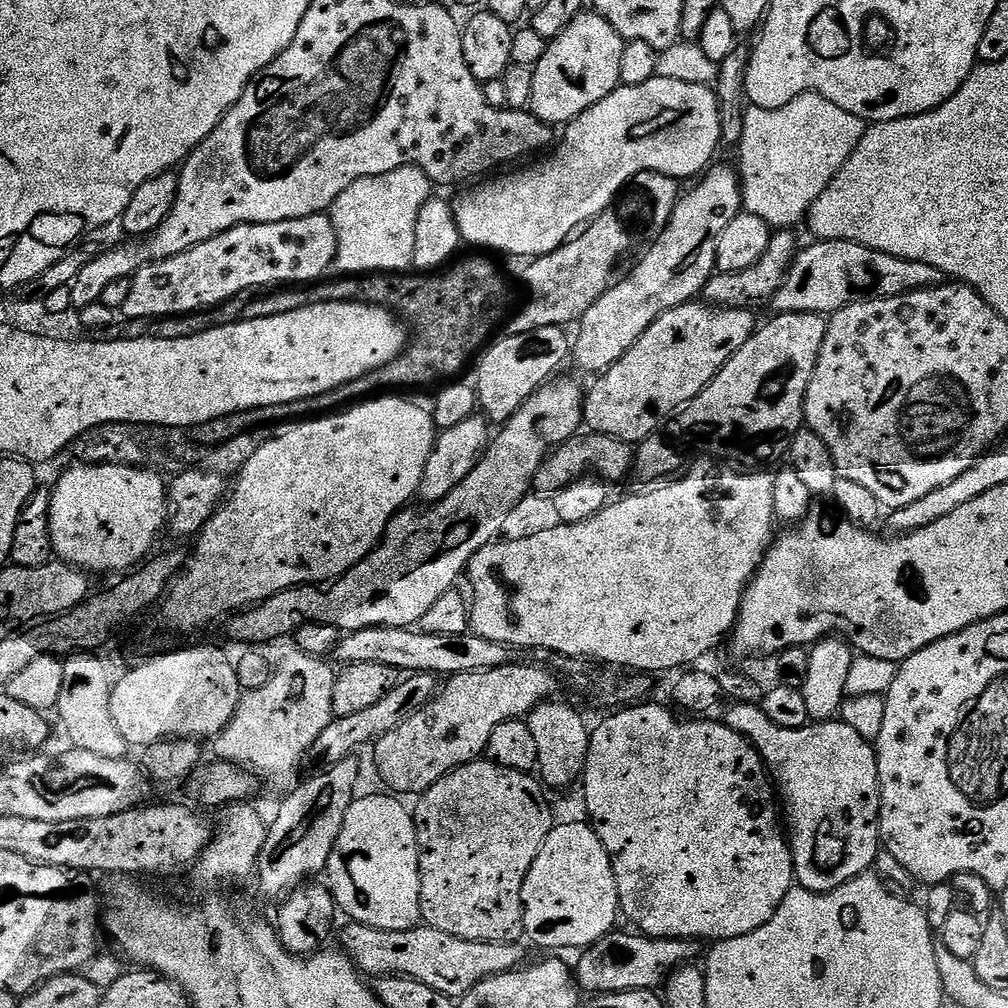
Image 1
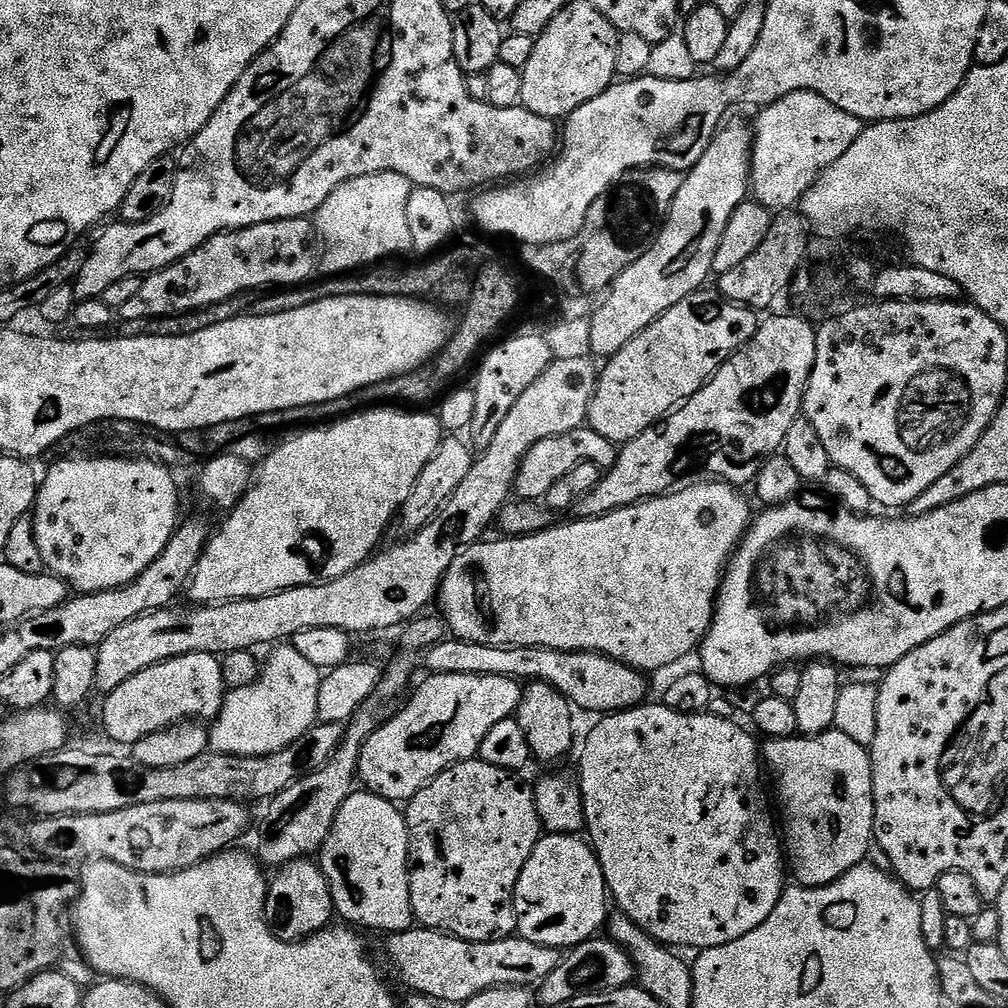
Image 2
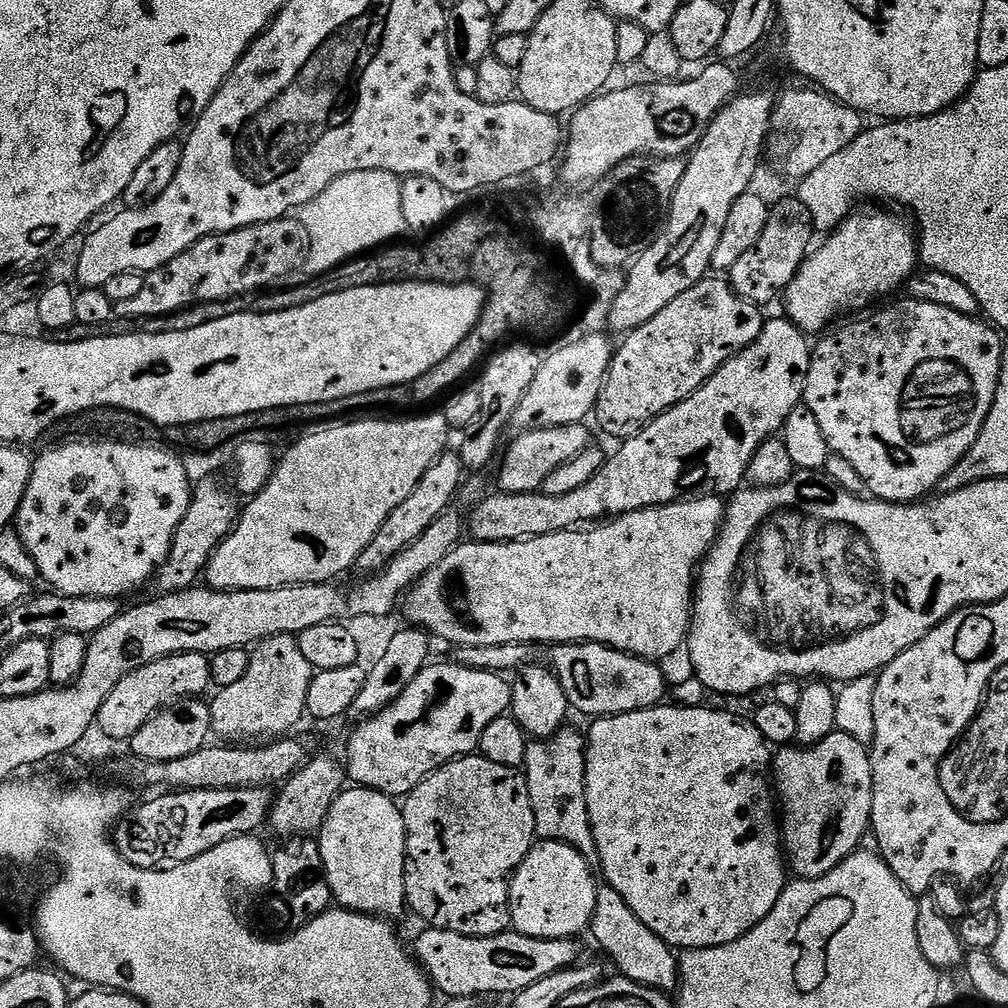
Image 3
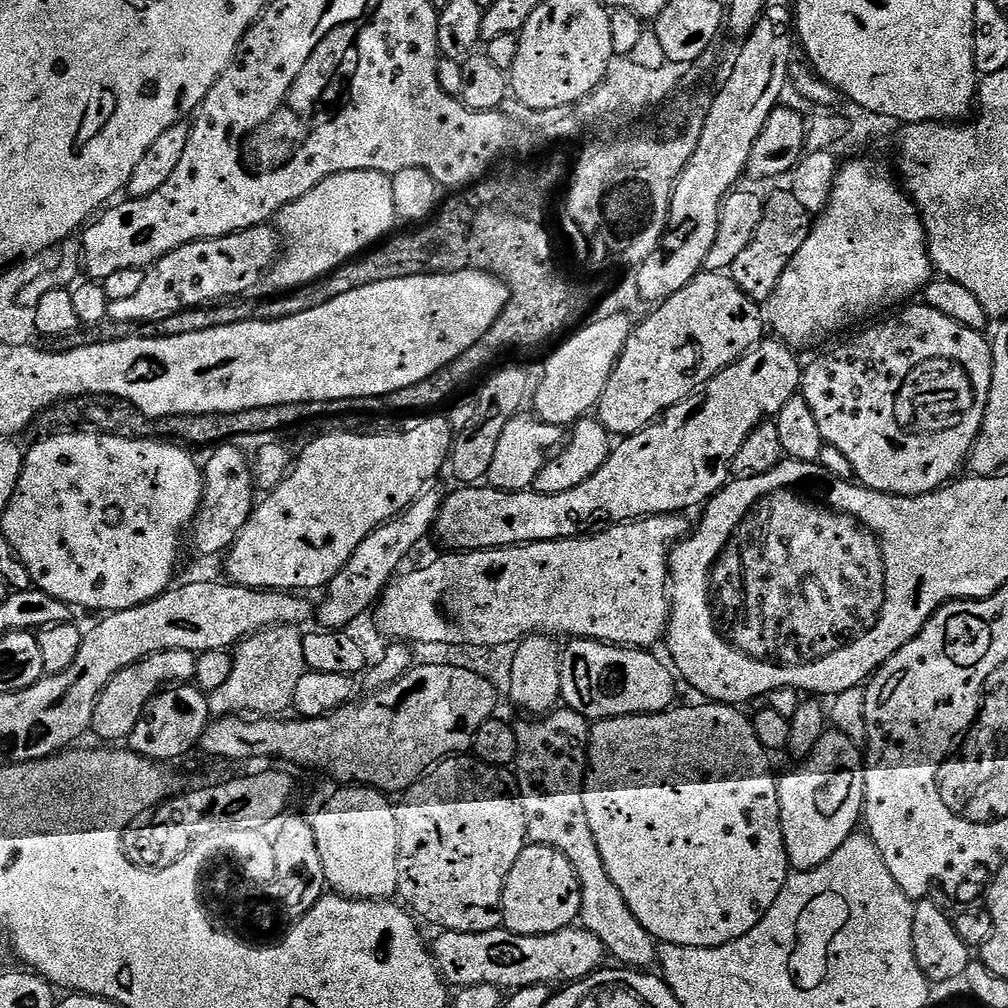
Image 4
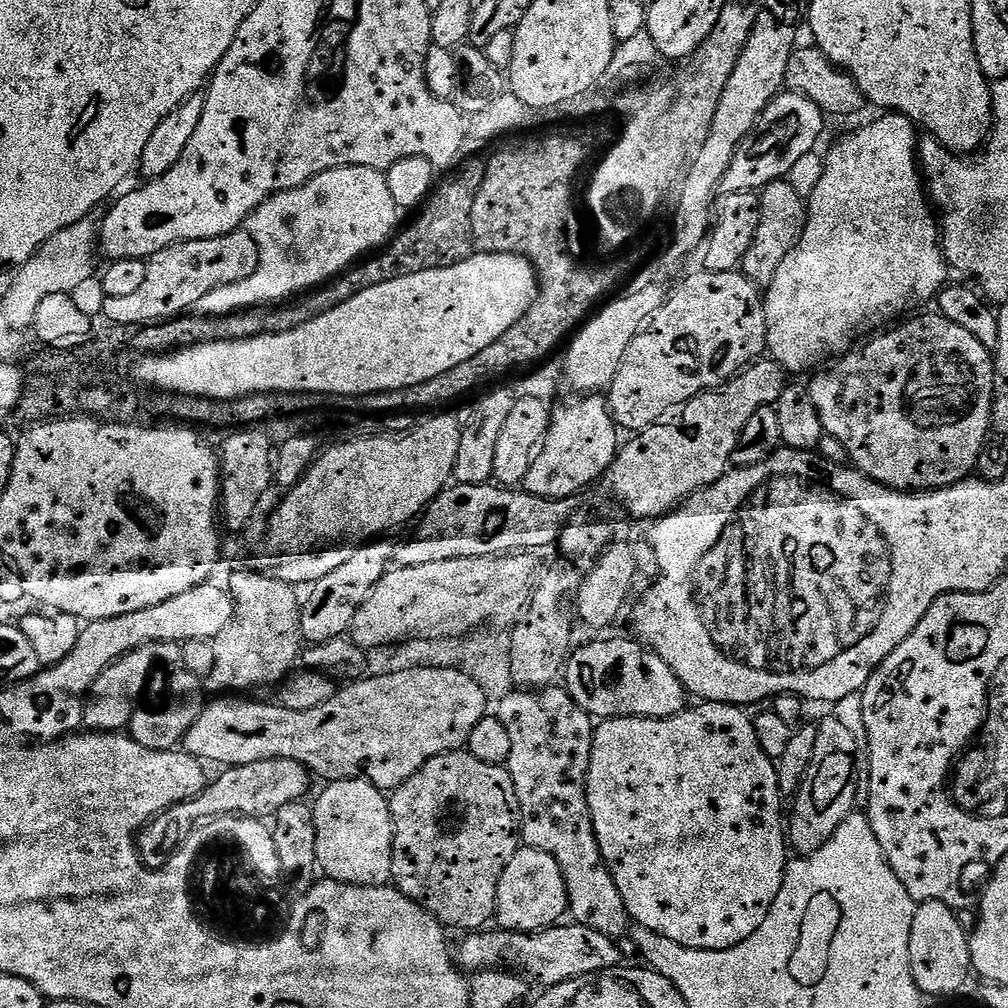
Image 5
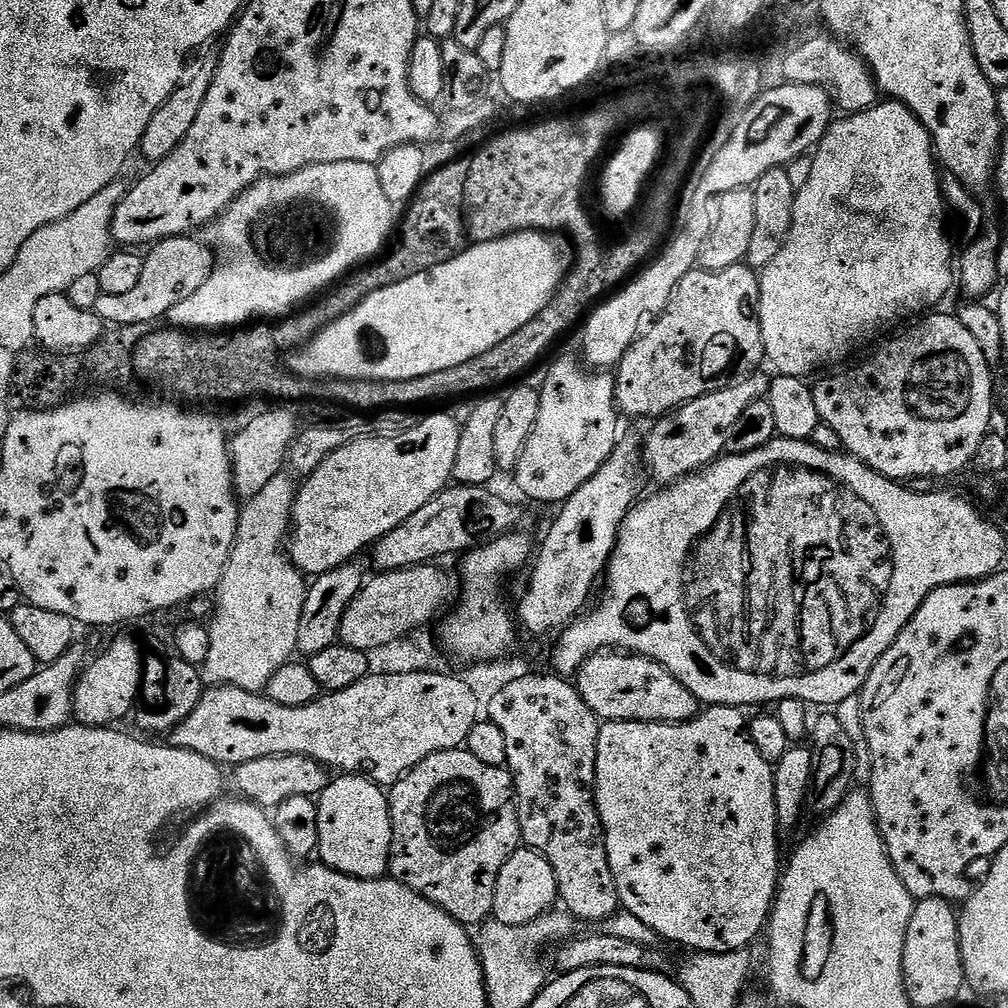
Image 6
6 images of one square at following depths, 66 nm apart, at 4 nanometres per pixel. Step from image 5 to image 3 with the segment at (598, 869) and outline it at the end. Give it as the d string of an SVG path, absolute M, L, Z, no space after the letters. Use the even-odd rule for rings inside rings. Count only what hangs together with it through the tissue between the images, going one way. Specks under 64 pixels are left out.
M565 726L547 740L533 739L529 743L522 771L530 790L530 802L534 806L537 837L574 846L592 862L597 859L597 854L586 806L585 751L585 733ZM607 886L596 889L596 905L590 925L590 936L596 939L596 944L616 963L616 968L625 980L633 980L647 988L659 988L668 994L679 985L678 956L672 947L658 934L654 934L647 926L638 922L638 914L622 902L622 894Z

